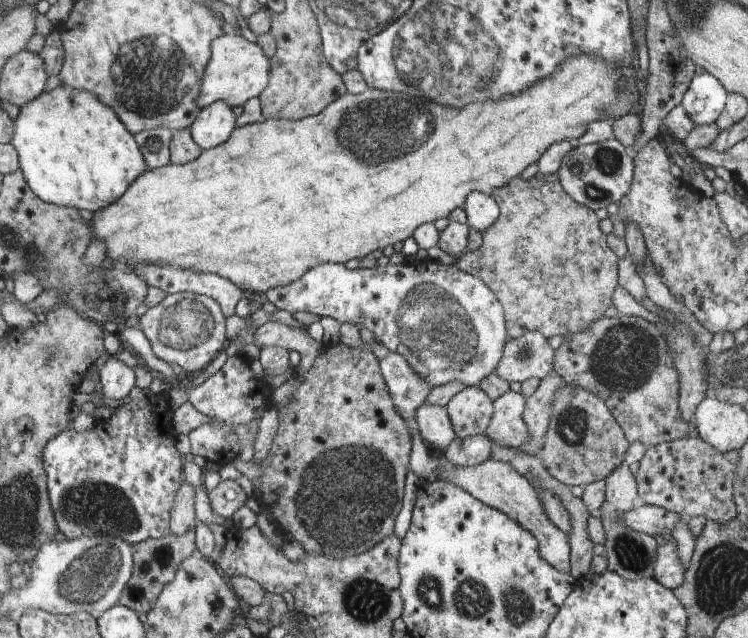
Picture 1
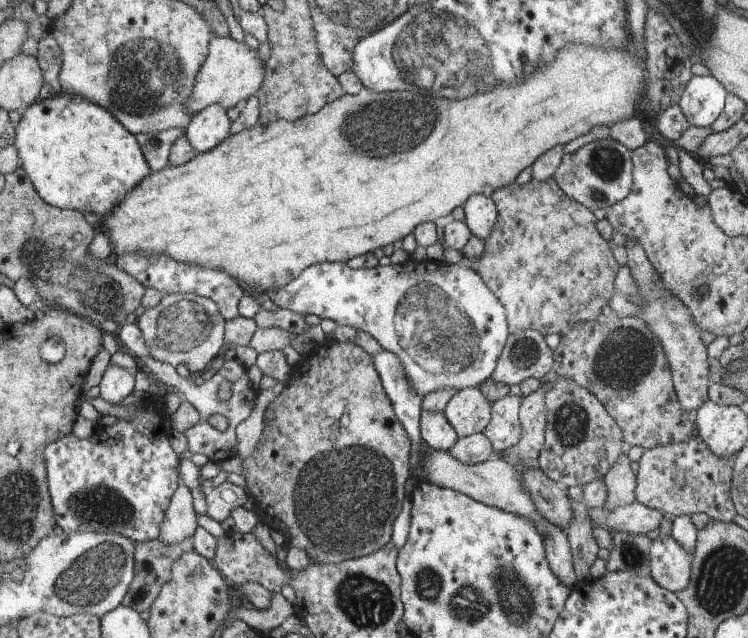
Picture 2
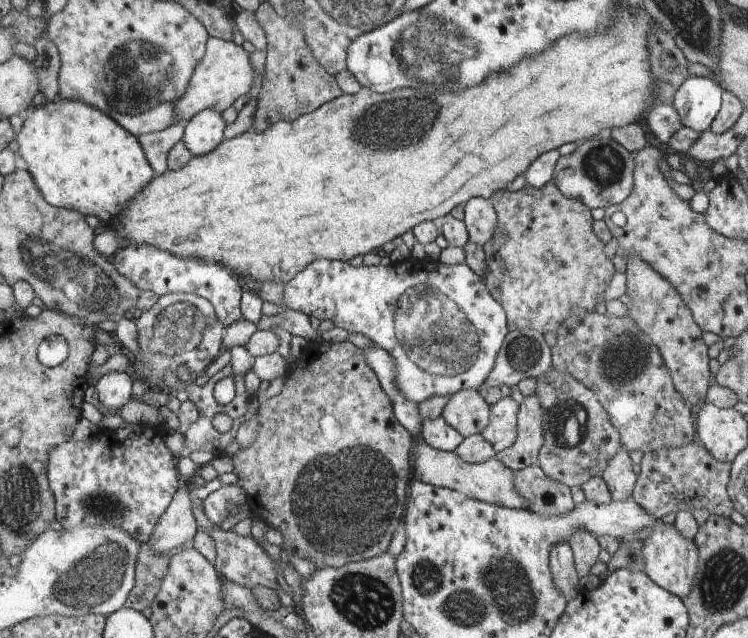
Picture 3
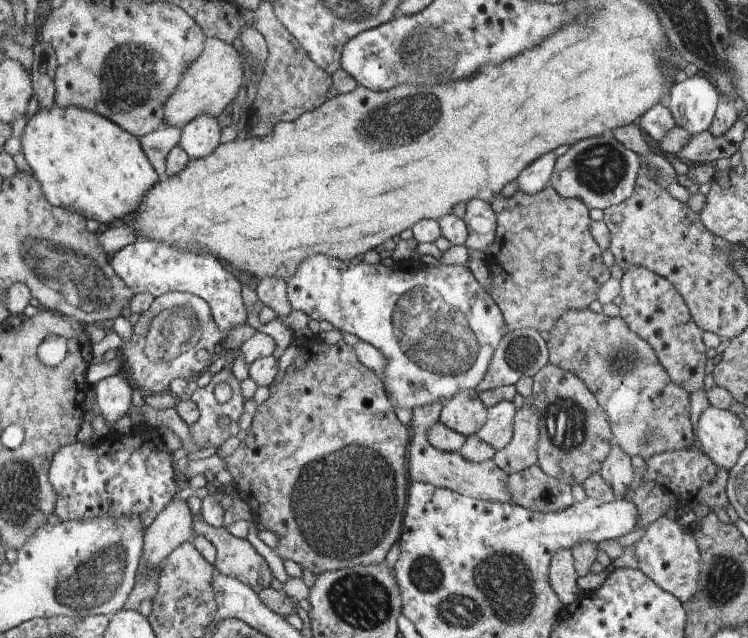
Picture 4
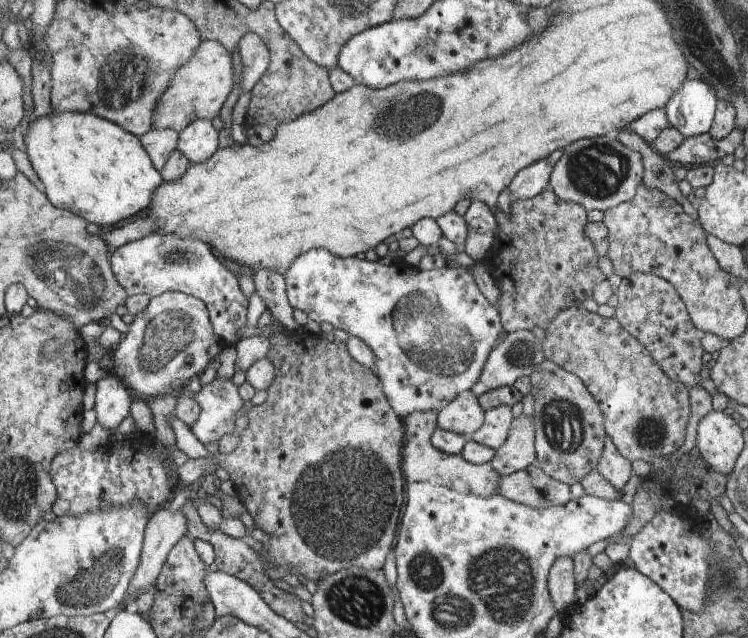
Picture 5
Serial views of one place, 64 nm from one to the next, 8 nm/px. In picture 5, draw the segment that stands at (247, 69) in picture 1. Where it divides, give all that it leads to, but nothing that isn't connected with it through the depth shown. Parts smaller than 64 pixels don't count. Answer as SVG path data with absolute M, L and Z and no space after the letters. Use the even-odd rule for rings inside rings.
M203 41L195 54L176 72L169 88L154 108L152 129L184 131L196 120L213 120L232 90L232 52L219 41Z

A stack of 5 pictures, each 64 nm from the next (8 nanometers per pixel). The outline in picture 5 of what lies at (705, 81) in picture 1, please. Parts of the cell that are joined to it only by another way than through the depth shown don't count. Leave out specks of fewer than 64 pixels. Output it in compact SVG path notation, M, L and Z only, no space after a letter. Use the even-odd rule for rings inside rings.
M701 78L697 80L685 80L680 91L671 97L670 103L663 109L665 111L669 127L673 127L684 139L709 133L711 130L718 98L710 86Z

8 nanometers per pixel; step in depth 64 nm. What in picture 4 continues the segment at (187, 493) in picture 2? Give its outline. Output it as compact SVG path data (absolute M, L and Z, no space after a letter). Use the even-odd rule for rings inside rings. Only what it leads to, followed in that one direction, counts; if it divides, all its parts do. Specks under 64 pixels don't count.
M177 497L145 530L143 557L147 568L162 566L167 557L183 543L194 538L194 516L187 502Z

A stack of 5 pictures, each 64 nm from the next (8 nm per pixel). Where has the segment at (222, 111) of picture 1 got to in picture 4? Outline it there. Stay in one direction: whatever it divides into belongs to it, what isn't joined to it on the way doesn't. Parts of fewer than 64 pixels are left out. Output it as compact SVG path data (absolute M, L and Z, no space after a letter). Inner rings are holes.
M201 115L181 129L179 146L197 160L211 156L220 146L220 126L214 116Z

